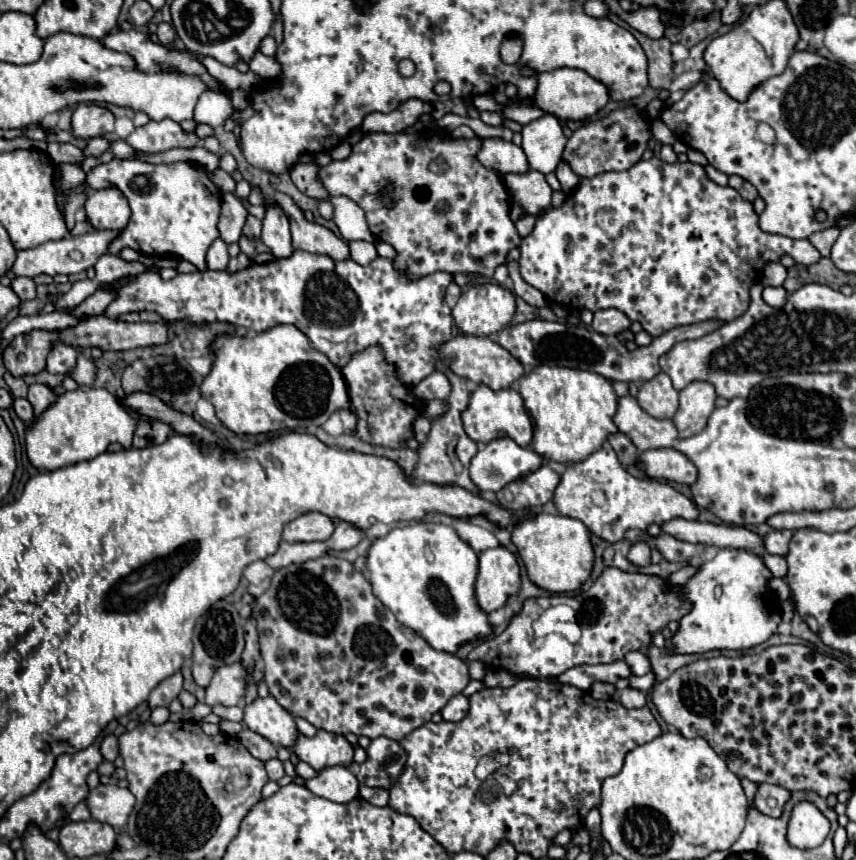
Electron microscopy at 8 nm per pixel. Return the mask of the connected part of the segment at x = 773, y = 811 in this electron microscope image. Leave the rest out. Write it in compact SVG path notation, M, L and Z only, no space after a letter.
M760 783L754 795L754 807L770 817L780 817L784 803L790 799L790 791L770 783Z

